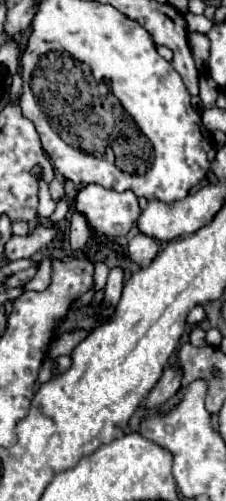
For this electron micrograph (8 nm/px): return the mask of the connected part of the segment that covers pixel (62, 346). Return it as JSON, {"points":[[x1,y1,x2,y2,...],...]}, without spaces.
{"points":[[80,329,80,331,76,331,76,333,64,333,62,337,58,337,58,339,52,343,48,357,70,355,70,353,74,351,74,347,76,347,80,341,84,341,88,335,90,335,90,331,86,331,86,329]]}

